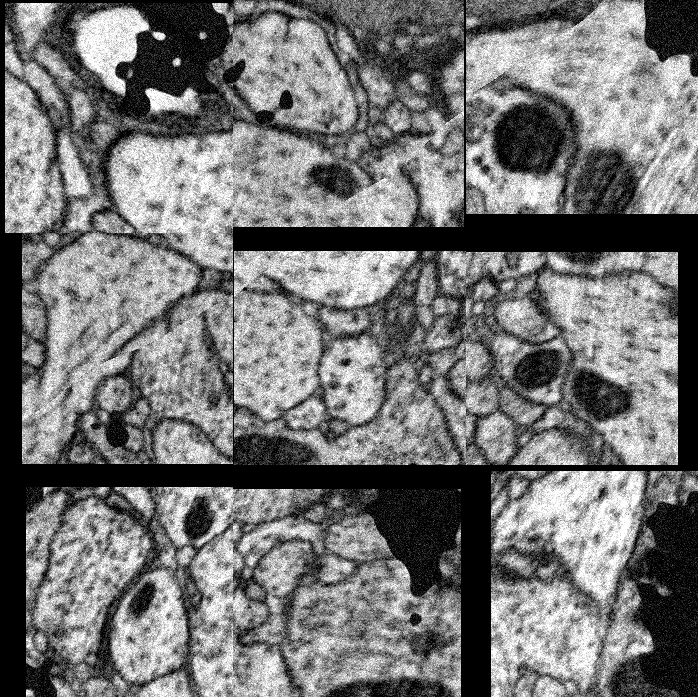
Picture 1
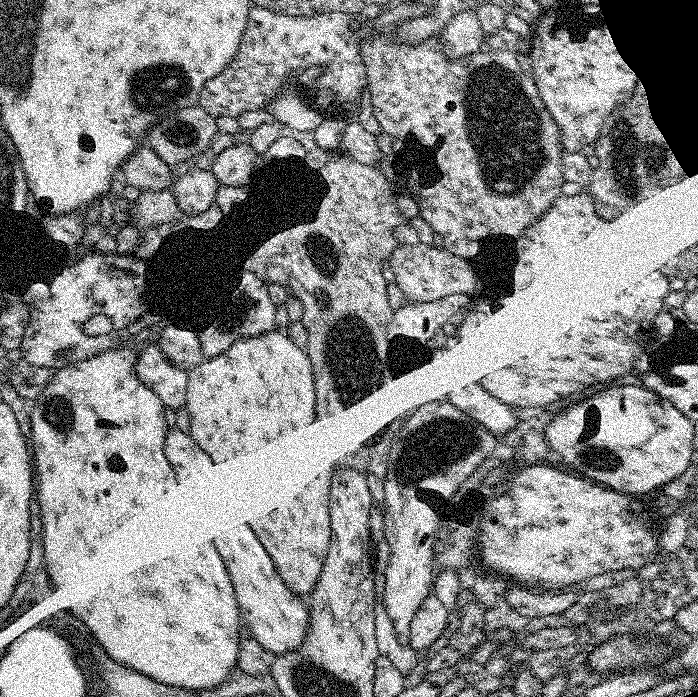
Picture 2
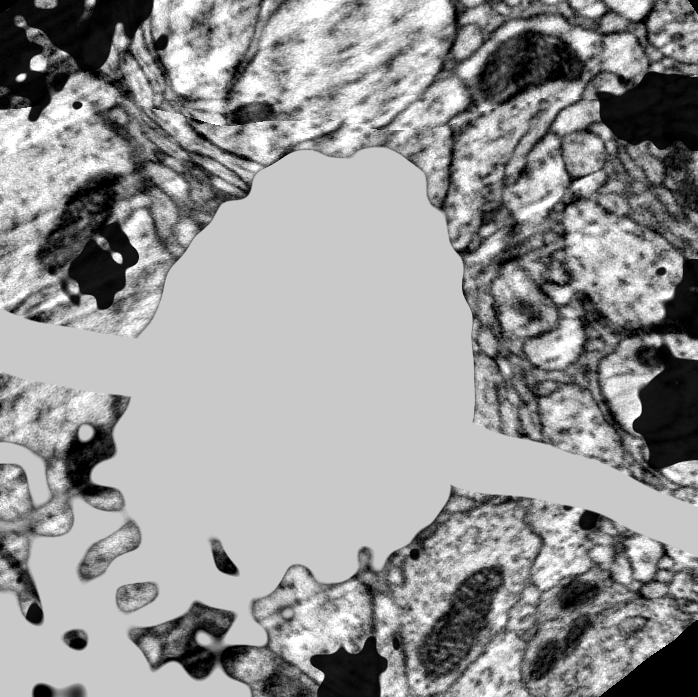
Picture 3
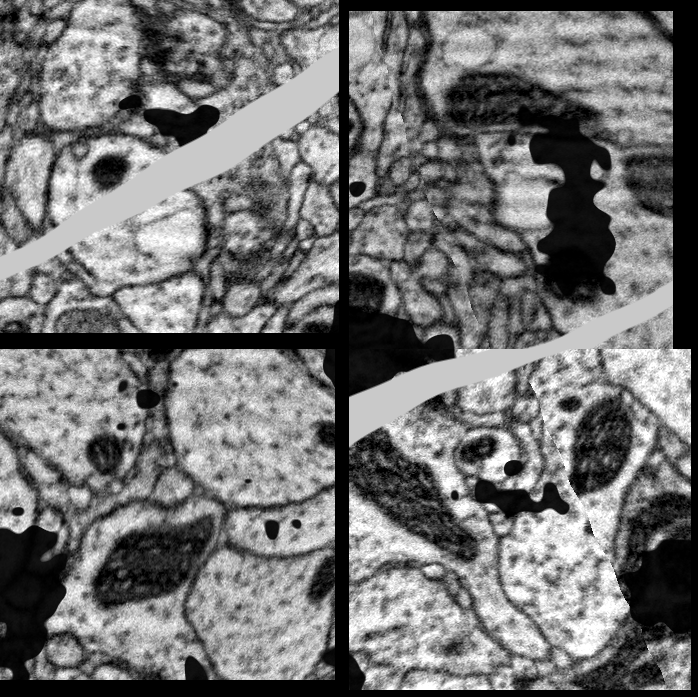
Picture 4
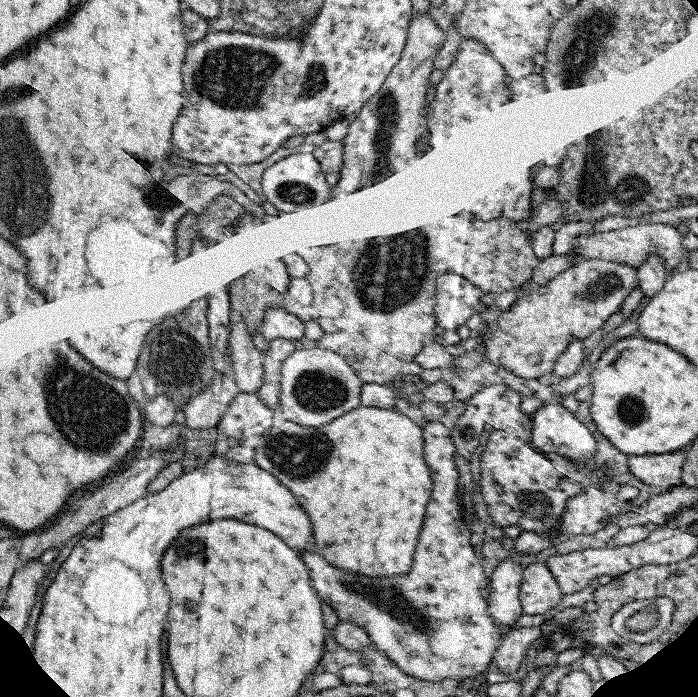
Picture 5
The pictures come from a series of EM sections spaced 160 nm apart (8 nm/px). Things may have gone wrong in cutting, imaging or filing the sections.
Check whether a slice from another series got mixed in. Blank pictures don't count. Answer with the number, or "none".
none

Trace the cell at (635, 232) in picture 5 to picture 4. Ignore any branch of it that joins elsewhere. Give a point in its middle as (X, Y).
(406, 617)

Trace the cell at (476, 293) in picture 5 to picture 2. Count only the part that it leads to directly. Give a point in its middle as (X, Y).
(420, 273)

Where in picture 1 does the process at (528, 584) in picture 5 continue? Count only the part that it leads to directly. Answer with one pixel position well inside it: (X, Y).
(117, 395)

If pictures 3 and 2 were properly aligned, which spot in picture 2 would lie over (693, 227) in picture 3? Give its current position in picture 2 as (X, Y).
(587, 604)

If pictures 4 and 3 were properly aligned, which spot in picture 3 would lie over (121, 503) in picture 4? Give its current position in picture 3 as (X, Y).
(525, 8)

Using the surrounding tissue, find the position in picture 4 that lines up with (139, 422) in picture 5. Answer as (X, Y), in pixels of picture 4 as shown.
(417, 127)

